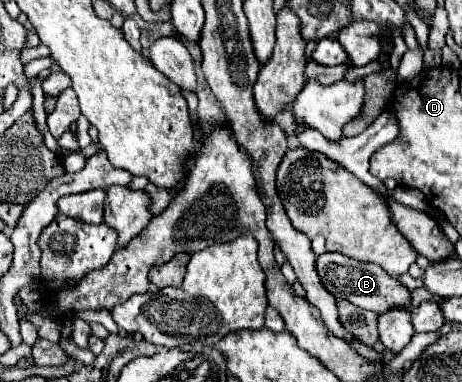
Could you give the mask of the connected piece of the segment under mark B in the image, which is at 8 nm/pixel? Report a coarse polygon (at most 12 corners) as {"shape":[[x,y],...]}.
{"shape":[[326,252],[316,270],[328,292],[384,314],[410,292],[378,264]]}

